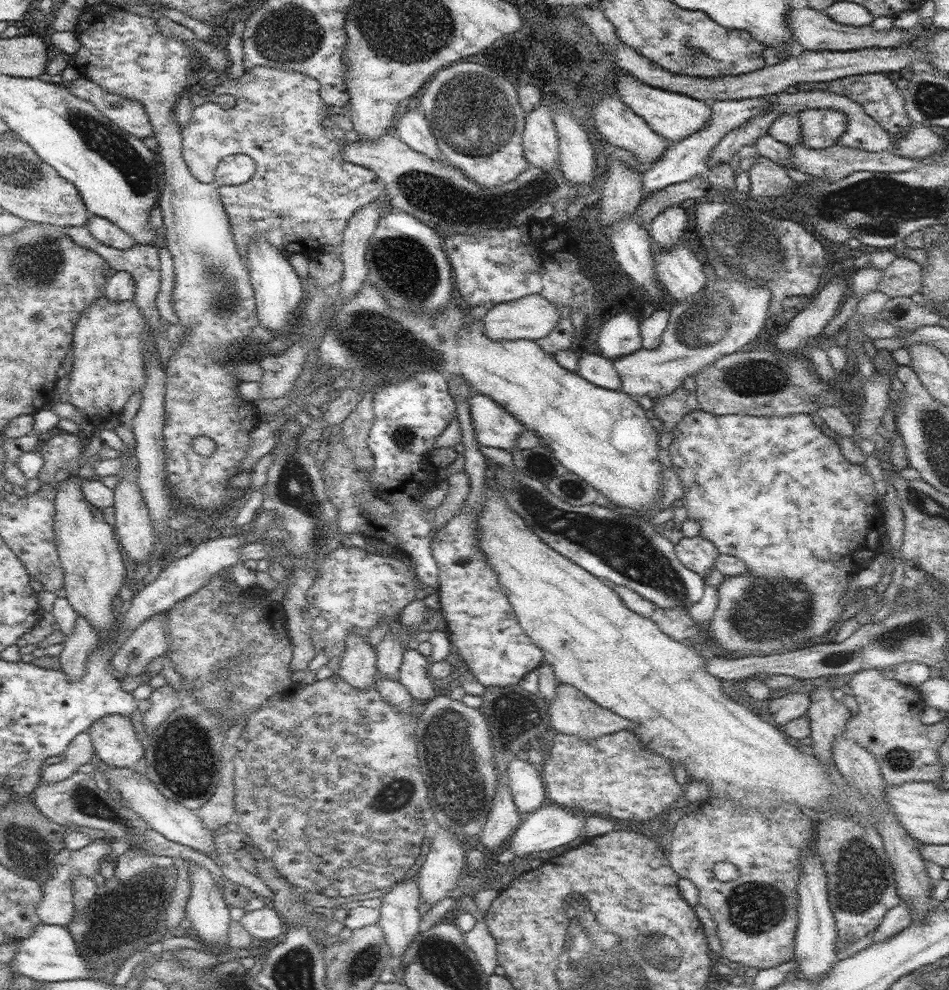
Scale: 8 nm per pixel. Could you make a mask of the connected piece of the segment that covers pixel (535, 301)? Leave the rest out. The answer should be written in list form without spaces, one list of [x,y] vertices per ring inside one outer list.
[[[533,294],[510,302],[495,304],[480,321],[484,323],[484,332],[490,340],[530,339],[536,341],[552,332],[560,317],[556,305],[542,295]]]

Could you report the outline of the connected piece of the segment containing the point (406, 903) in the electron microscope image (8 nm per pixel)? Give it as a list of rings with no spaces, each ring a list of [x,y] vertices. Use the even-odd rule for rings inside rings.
[[[408,879],[401,883],[402,884],[394,886],[394,888],[383,897],[379,908],[381,915],[378,922],[384,931],[384,936],[391,948],[392,956],[402,956],[404,952],[407,952],[411,940],[424,926],[421,920],[422,915],[418,913],[421,898],[420,890],[418,890],[418,879]]]

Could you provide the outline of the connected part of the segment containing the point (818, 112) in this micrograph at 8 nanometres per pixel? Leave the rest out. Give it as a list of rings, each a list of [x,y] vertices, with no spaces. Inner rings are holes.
[[[808,108],[799,114],[802,143],[808,149],[826,149],[836,145],[848,127],[848,118],[835,108]]]

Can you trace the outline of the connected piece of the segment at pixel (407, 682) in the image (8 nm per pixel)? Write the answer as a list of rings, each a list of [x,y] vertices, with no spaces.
[[[407,649],[403,655],[403,662],[400,666],[399,672],[399,682],[410,692],[412,698],[419,704],[420,706],[425,702],[429,701],[432,697],[434,697],[434,690],[437,688],[438,684],[434,682],[429,677],[429,658],[423,656],[418,652],[418,650]]]

